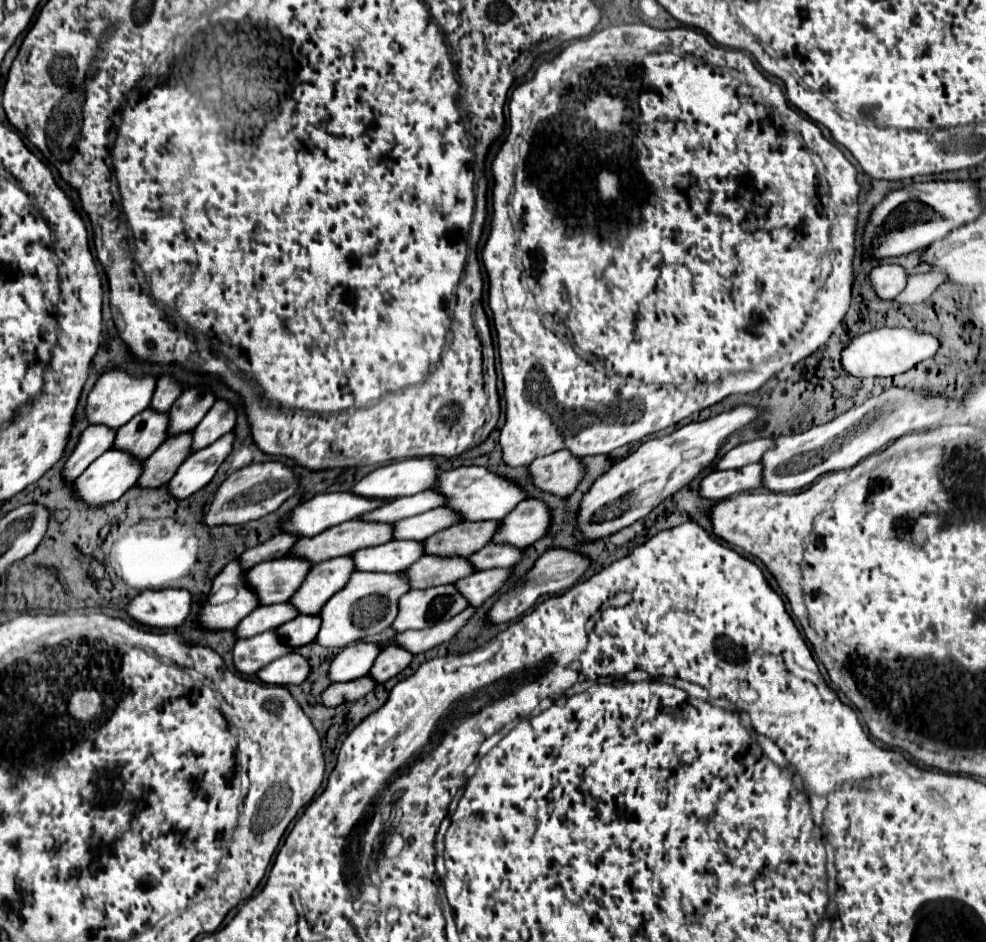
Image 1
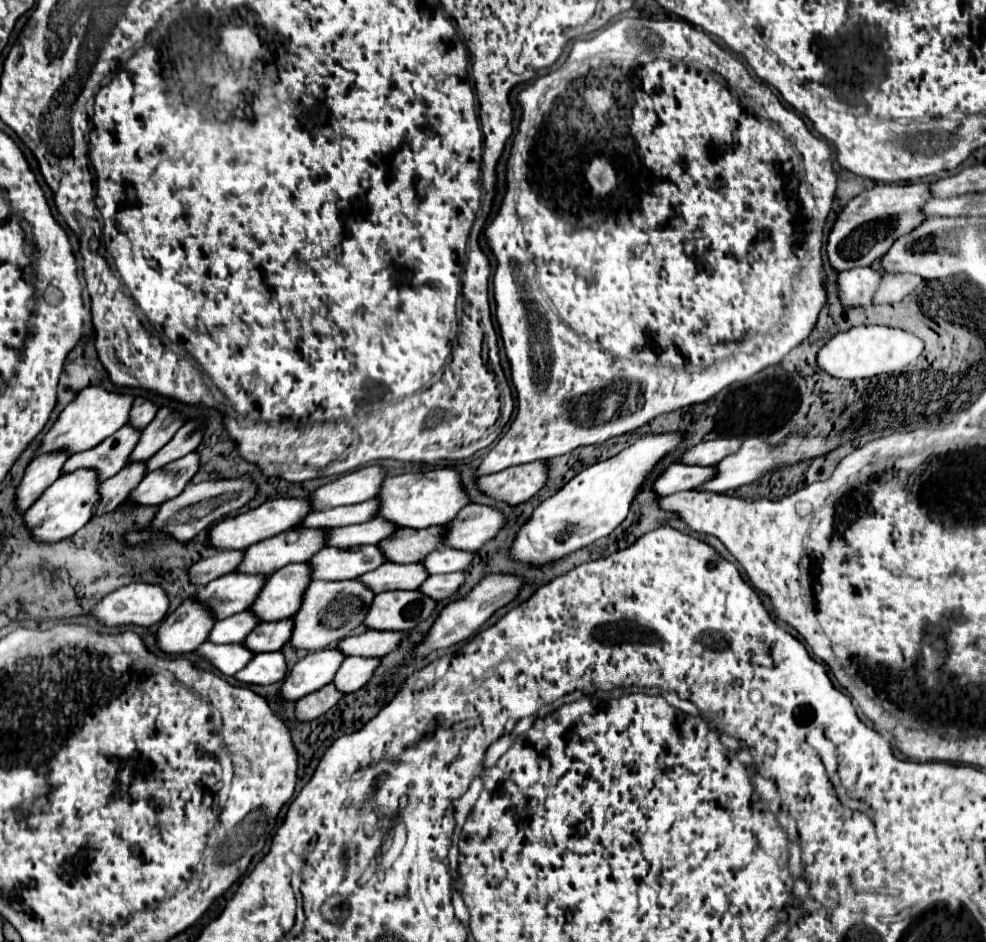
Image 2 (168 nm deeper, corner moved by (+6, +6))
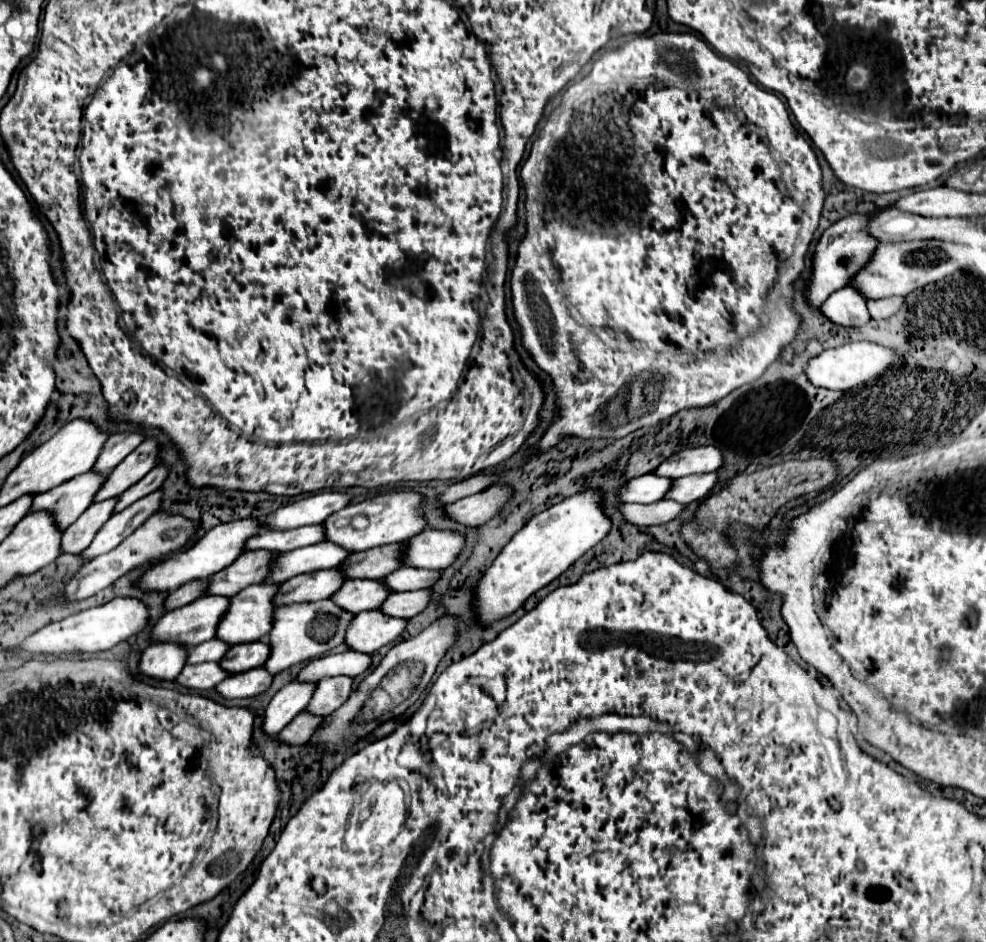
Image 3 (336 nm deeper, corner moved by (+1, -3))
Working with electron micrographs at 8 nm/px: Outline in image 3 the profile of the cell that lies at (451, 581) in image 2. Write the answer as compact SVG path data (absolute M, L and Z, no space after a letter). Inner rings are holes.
M429 589L407 591L407 593L391 593L383 601L383 607L379 607L379 611L383 611L385 615L391 615L391 617L399 617L399 619L411 619L425 609L429 599L431 599Z

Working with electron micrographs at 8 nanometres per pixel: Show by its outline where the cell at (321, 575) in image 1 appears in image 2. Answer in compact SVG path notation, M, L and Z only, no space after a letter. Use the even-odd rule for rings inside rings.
M288 564L276 570L264 584L258 600L252 604L252 612L258 614L262 622L276 622L282 618L292 618L302 602L302 590L310 584L310 566Z

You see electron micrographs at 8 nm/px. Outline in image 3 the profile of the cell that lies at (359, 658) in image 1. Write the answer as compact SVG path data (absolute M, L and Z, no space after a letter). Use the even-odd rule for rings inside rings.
M291 681L281 691L277 691L275 697L265 707L261 731L267 737L275 737L297 713L301 713L305 709L305 705L309 703L315 687L317 687L315 683Z

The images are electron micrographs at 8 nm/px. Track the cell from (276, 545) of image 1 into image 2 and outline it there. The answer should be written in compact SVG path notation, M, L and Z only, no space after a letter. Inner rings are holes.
M220 550L204 558L190 568L190 582L194 582L196 586L204 586L224 576L226 572L234 572L242 556L244 556L244 550Z

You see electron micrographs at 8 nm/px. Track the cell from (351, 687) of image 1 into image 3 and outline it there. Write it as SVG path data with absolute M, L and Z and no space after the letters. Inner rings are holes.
M303 711L279 735L275 735L275 739L279 743L287 743L291 747L293 745L305 745L319 725L321 725L321 717Z

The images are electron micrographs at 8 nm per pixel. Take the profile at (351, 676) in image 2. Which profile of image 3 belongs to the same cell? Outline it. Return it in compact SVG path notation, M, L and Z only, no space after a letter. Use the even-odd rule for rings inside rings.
M351 677L323 679L317 683L315 695L311 697L311 703L305 707L305 711L317 717L327 717L347 701L349 693L351 693Z

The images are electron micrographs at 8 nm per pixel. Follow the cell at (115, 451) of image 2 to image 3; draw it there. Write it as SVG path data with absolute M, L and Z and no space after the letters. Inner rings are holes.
M95 471L77 475L75 479L55 487L53 491L35 495L29 513L35 513L35 511L51 513L55 517L55 525L63 531L93 503L93 497L103 485L103 481L105 481L105 475Z

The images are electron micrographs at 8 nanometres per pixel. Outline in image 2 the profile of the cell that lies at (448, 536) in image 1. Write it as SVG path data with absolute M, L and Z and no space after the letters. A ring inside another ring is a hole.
M430 526L426 530L400 528L394 532L394 536L382 540L378 546L390 562L420 562L426 558L426 554L442 548L442 534L446 534L446 526Z

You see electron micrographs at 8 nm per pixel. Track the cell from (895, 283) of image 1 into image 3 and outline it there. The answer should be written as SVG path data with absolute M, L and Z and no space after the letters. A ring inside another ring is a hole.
M849 285L831 293L821 305L821 313L831 323L843 327L863 327L871 319L867 311L867 299Z

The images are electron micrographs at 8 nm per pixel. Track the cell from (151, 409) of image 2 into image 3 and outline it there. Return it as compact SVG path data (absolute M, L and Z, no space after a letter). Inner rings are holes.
M115 433L107 439L103 445L103 451L99 453L99 459L95 461L93 469L95 473L109 473L115 469L123 457L127 457L139 443L143 441L141 433Z

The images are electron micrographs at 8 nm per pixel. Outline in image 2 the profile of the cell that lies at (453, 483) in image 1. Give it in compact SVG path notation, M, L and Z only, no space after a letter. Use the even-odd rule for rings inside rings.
M436 468L420 474L400 474L386 478L380 492L380 516L408 528L428 528L436 524L448 524L462 506L470 504L462 476L454 468Z

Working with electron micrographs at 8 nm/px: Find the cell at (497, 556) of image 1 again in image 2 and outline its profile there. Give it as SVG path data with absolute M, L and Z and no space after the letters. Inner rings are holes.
M436 550L432 554L428 554L422 564L426 566L428 574L446 574L446 572L456 572L456 570L466 570L472 560L474 560L474 552L468 550Z

